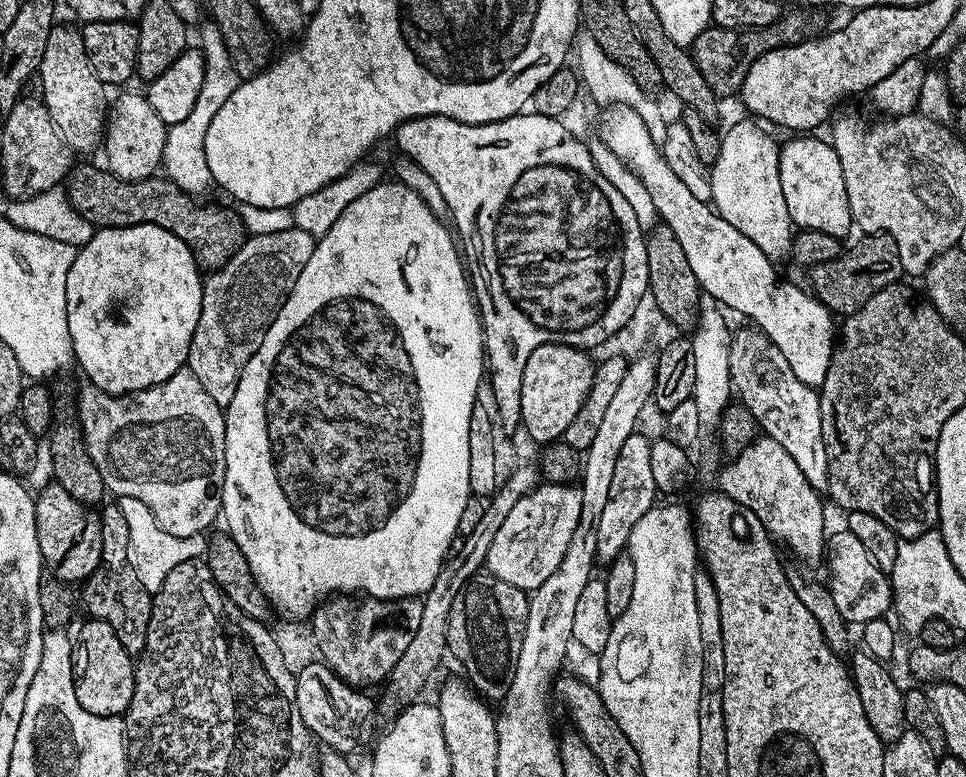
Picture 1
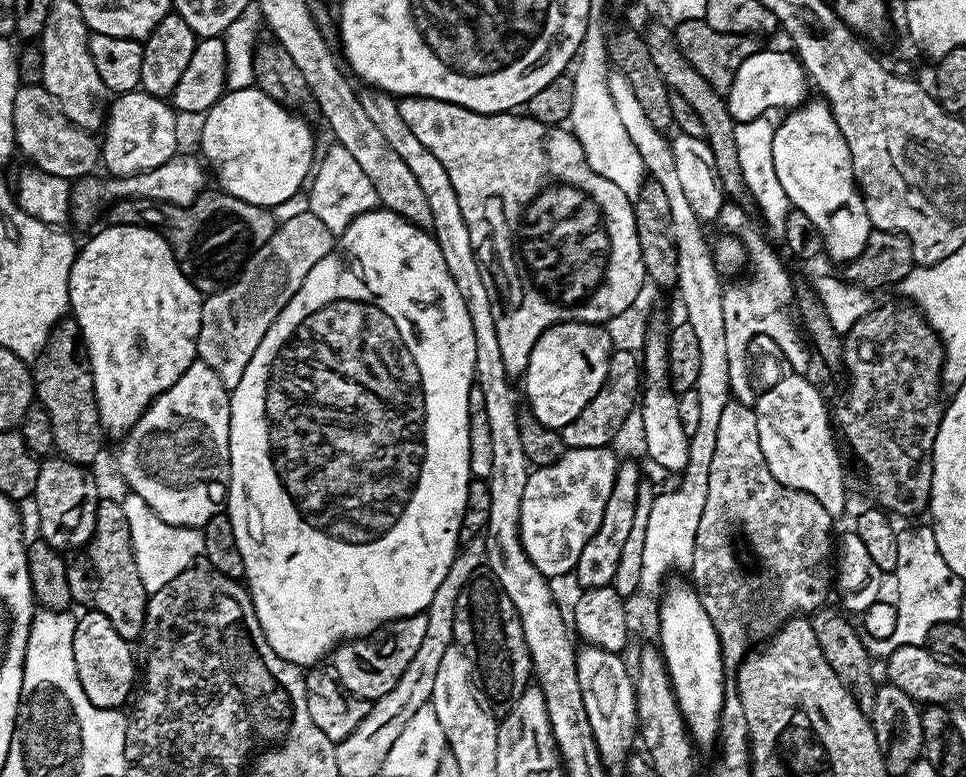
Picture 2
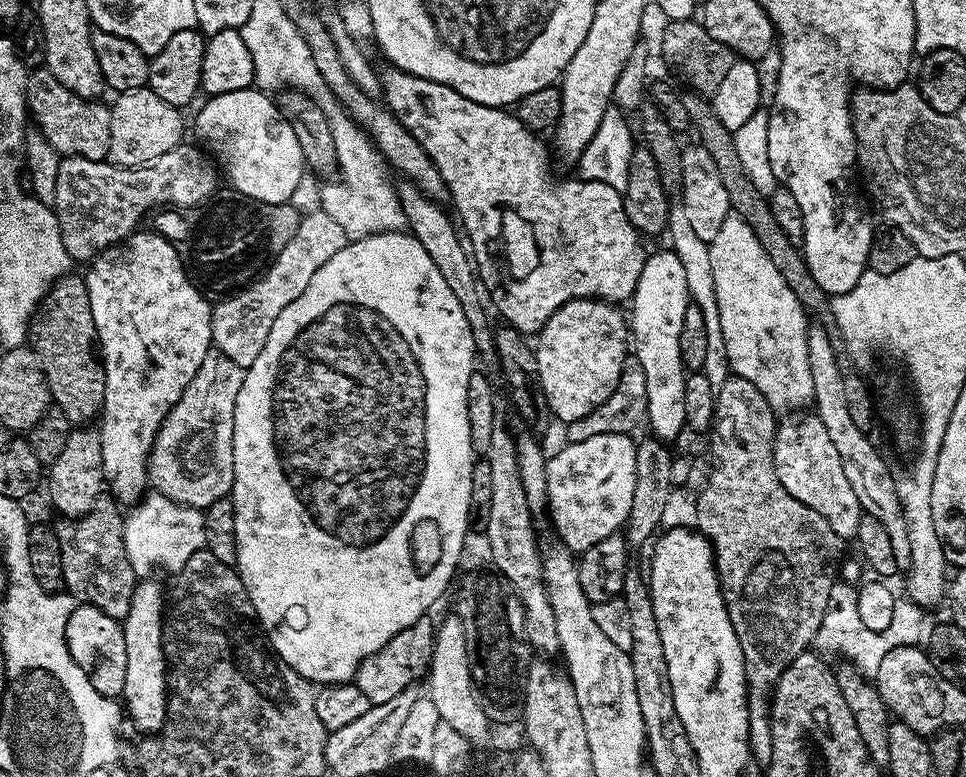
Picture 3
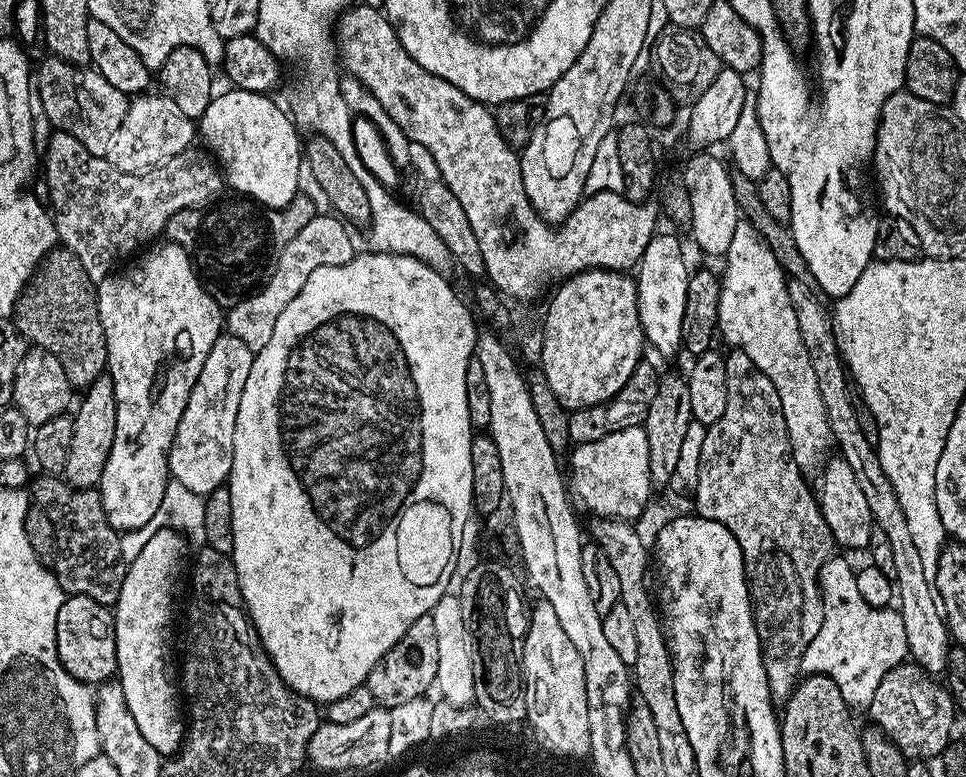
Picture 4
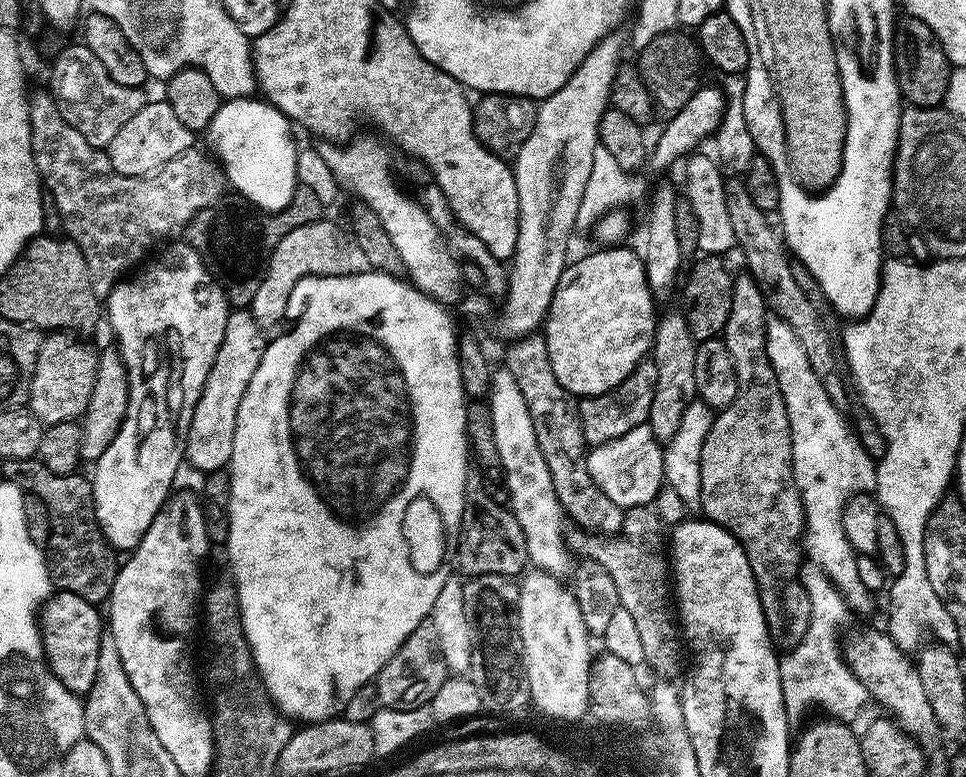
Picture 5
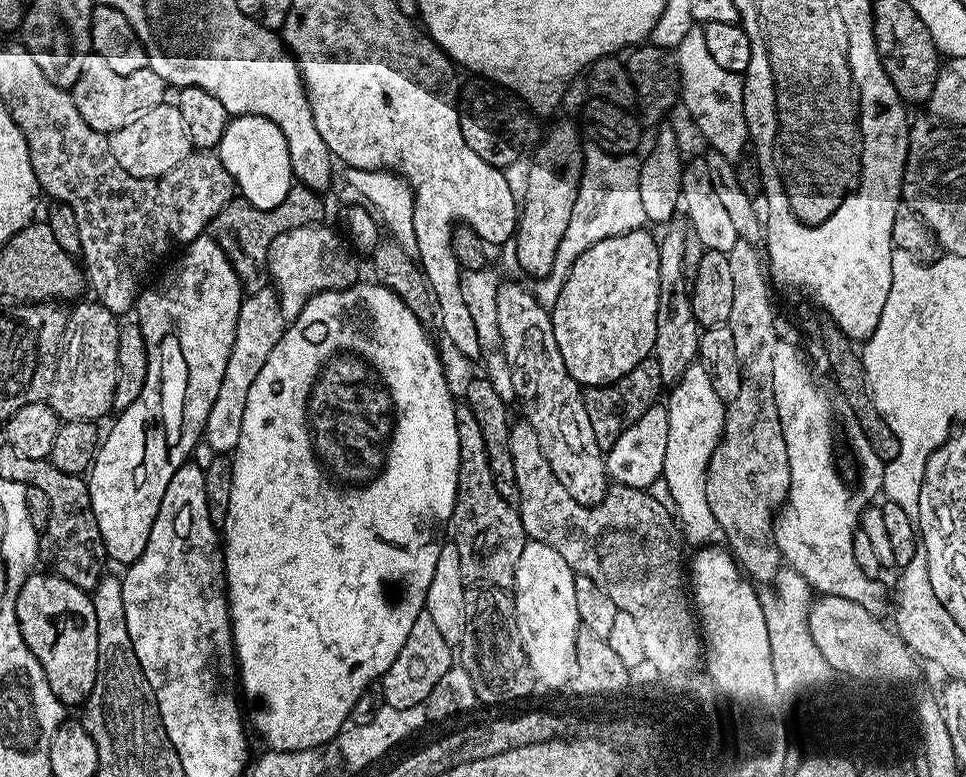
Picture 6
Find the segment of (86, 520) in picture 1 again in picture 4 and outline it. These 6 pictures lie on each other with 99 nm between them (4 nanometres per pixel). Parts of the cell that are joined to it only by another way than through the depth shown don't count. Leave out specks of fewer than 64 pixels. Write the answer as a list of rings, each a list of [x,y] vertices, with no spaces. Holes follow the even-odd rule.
[[[100,376],[83,393],[84,401],[74,408],[74,438],[70,441],[70,455],[66,458],[63,479],[75,488],[96,488],[102,478],[102,470],[106,470],[106,458],[110,458],[110,446],[114,446],[116,433],[116,399],[112,377]]]

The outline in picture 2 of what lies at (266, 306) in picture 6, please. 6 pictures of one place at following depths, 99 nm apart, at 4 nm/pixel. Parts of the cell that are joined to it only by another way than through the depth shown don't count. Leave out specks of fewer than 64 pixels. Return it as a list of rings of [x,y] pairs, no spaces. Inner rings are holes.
[[[197,358],[190,366],[190,370],[186,370],[186,374],[182,374],[182,378],[178,378],[178,382],[174,382],[174,386],[170,386],[170,390],[158,394],[156,401],[136,419],[134,426],[123,433],[121,440],[124,441],[121,442],[120,449],[116,452],[116,468],[120,471],[121,478],[129,484],[128,488],[132,494],[141,496],[146,506],[163,522],[169,523],[170,526],[203,529],[204,524],[210,522],[210,518],[221,515],[222,509],[225,507],[228,499],[228,471],[230,470],[231,401],[230,389],[224,385],[222,378],[218,378],[218,374],[213,368],[206,366],[206,362]]]

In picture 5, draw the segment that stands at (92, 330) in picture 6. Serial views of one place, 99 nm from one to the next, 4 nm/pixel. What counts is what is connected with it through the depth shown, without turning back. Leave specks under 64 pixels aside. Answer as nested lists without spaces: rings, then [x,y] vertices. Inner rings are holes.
[[[52,330],[40,342],[40,353],[30,382],[27,407],[45,426],[67,420],[79,421],[90,406],[98,352],[97,349],[79,344],[72,336],[75,335],[64,330]]]

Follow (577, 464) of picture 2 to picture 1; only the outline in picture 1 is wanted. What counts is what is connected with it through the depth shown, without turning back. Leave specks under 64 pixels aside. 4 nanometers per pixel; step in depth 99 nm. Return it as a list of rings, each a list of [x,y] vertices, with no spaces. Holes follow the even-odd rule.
[[[542,482],[529,495],[514,502],[514,510],[506,514],[506,522],[498,526],[486,568],[502,582],[527,592],[533,592],[556,572],[582,512],[581,489],[573,485]]]

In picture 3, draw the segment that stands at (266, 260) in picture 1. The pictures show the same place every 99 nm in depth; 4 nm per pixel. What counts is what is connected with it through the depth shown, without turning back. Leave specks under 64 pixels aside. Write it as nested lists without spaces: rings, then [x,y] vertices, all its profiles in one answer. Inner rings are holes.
[[[313,210],[301,215],[300,225],[294,233],[294,238],[286,242],[283,250],[272,257],[266,271],[255,281],[254,287],[245,286],[231,294],[212,310],[212,343],[230,362],[238,362],[238,366],[247,369],[262,354],[262,346],[266,346],[266,338],[270,338],[270,326],[274,326],[274,318],[306,290],[310,278],[350,243],[350,237],[330,214],[322,210]]]

